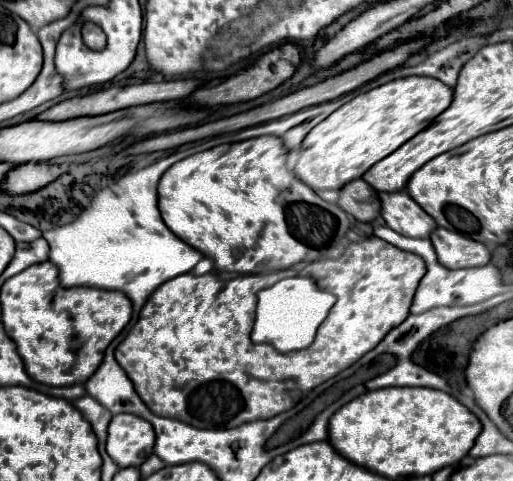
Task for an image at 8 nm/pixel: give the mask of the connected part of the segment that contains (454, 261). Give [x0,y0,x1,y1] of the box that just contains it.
[431,228,491,270]

